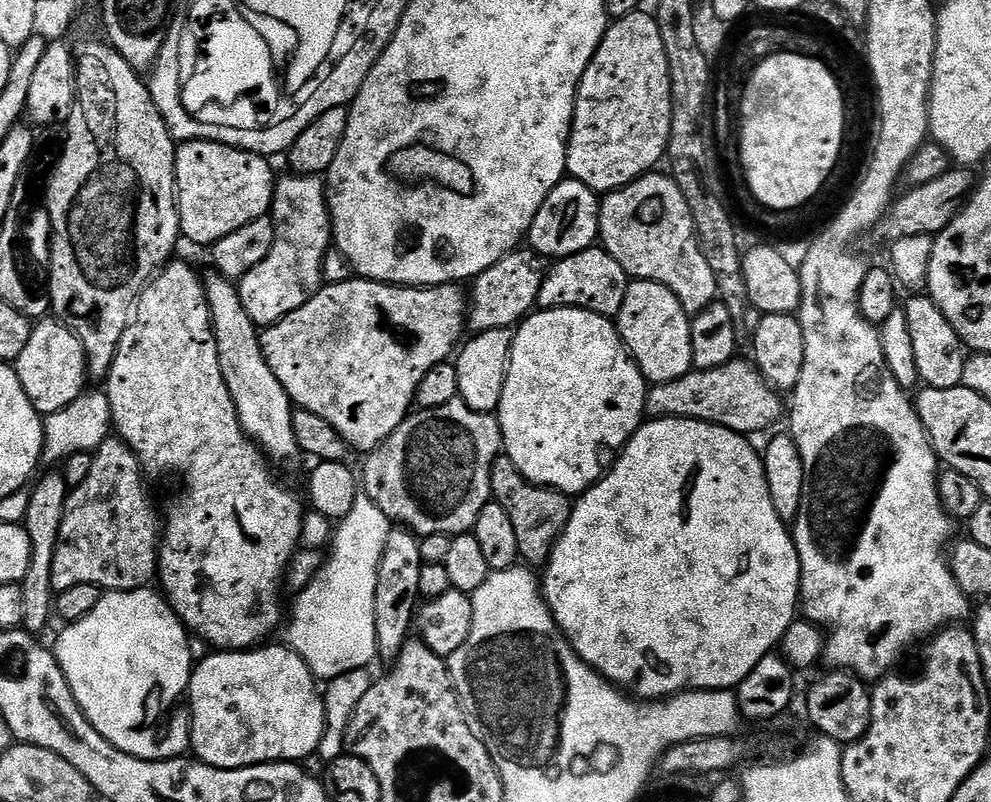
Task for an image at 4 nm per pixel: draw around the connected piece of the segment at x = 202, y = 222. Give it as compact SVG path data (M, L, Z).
M185 140L176 149L176 209L180 211L183 239L211 246L227 235L242 230L252 220L267 217L272 206L274 175L267 159L216 140Z

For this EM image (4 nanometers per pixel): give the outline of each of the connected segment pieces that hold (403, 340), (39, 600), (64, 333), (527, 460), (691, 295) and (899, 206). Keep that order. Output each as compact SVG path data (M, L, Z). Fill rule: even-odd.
M351 278L352 280L340 280L337 284L325 283L319 292L313 294L305 304L298 306L290 314L283 316L276 324L269 324L259 333L261 352L265 356L270 370L274 372L275 378L288 392L288 396L297 409L304 409L324 418L340 435L347 447L354 450L357 448L360 454L367 454L377 448L382 441L413 411L416 391L420 380L434 365L445 363L453 355L457 347L456 339L460 331L466 328L466 292L459 283L455 284L433 284L431 286L401 286L398 284L385 284L383 288L376 280L365 280L363 278Z
M50 472L39 477L40 482L31 489L29 506L24 519L25 528L30 536L33 551L31 562L25 578L20 585L23 592L22 624L33 633L40 634L54 606L54 589L52 586L53 552L60 536L61 520L64 517L64 506L70 491L62 475Z
M55 318L41 319L33 327L30 342L26 342L22 354L18 354L14 367L18 382L22 382L22 390L26 390L30 402L44 418L70 406L86 388L88 359L84 356L82 342Z
M585 308L533 311L513 333L501 398L496 409L500 432L504 435L503 451L530 483L565 494L585 492L602 475L600 455L604 447L620 435L631 434L640 427L646 412L648 390L649 385L640 367L624 347L624 341L609 317L587 312Z
M660 170L645 172L634 182L616 192L609 192L600 200L600 233L599 243L627 270L629 277L637 280L653 280L666 285L680 299L680 305L689 314L695 314L707 308L717 299L714 270L702 254L700 240L696 236L696 223L690 214L690 206L682 190L671 175L660 173Z
M952 166L932 181L909 187L909 192L904 197L901 195L881 217L880 223L874 228L874 235L876 234L880 240L893 242L902 239L904 236L939 232L956 215L962 201L973 189L974 176L972 180L972 176L968 172L971 171L967 167Z

